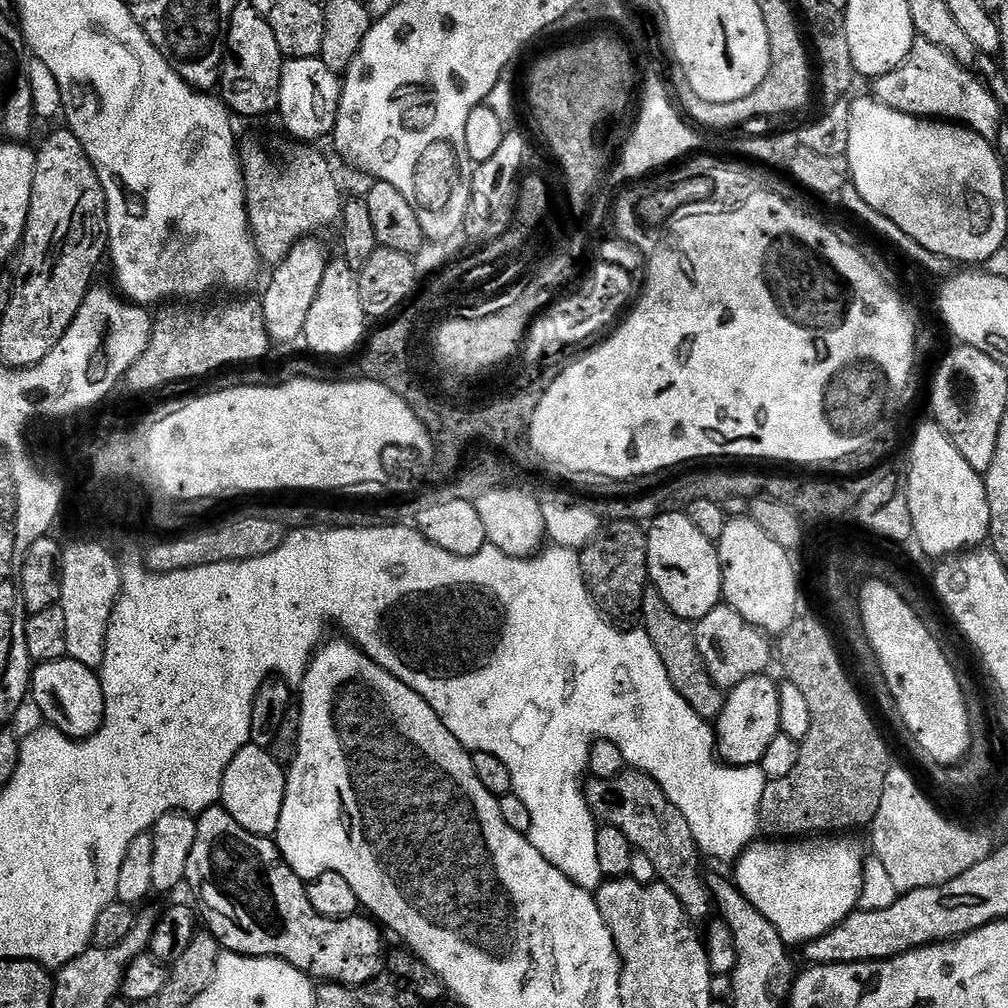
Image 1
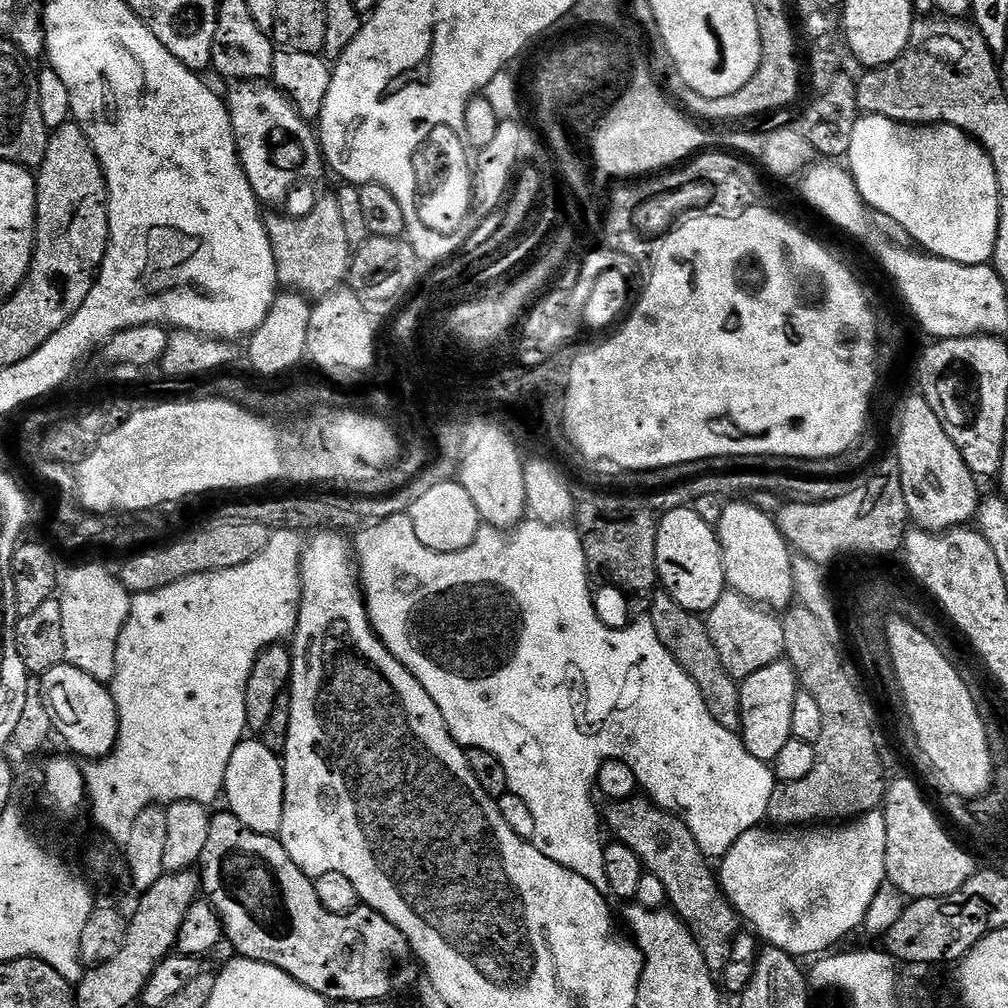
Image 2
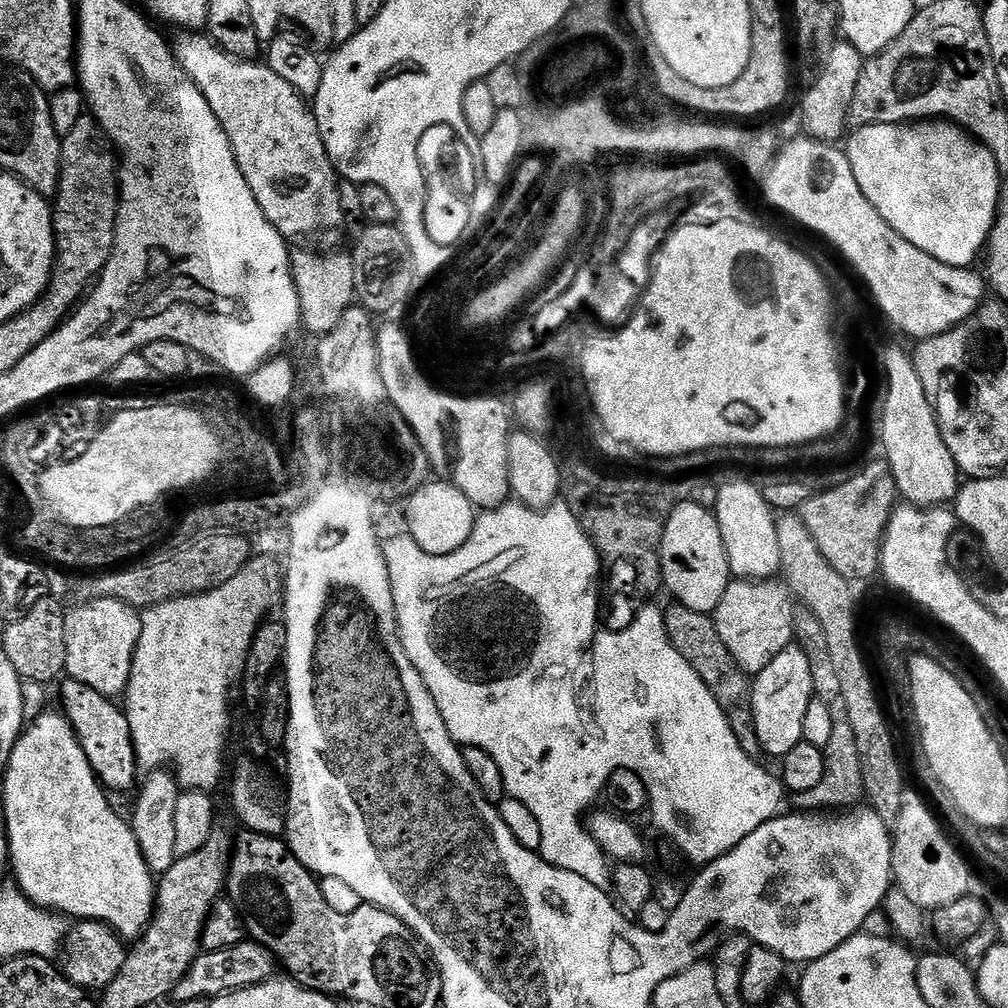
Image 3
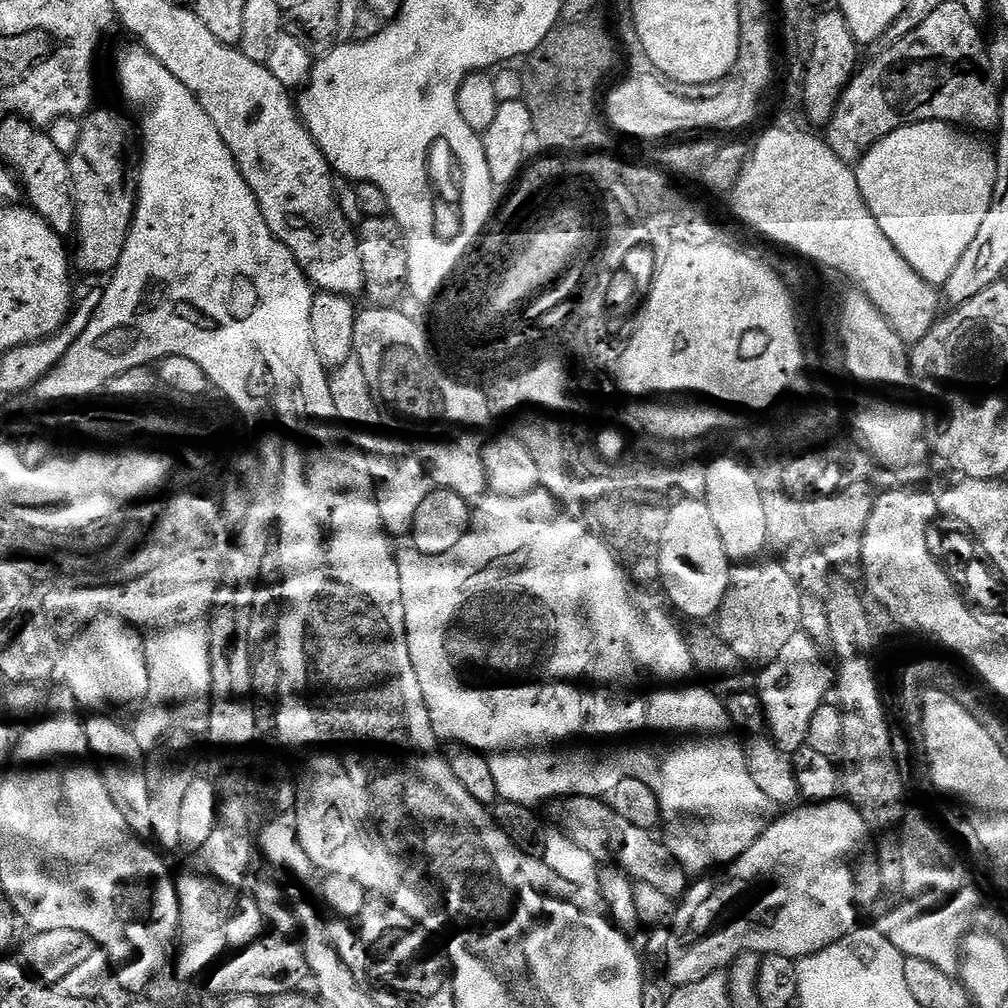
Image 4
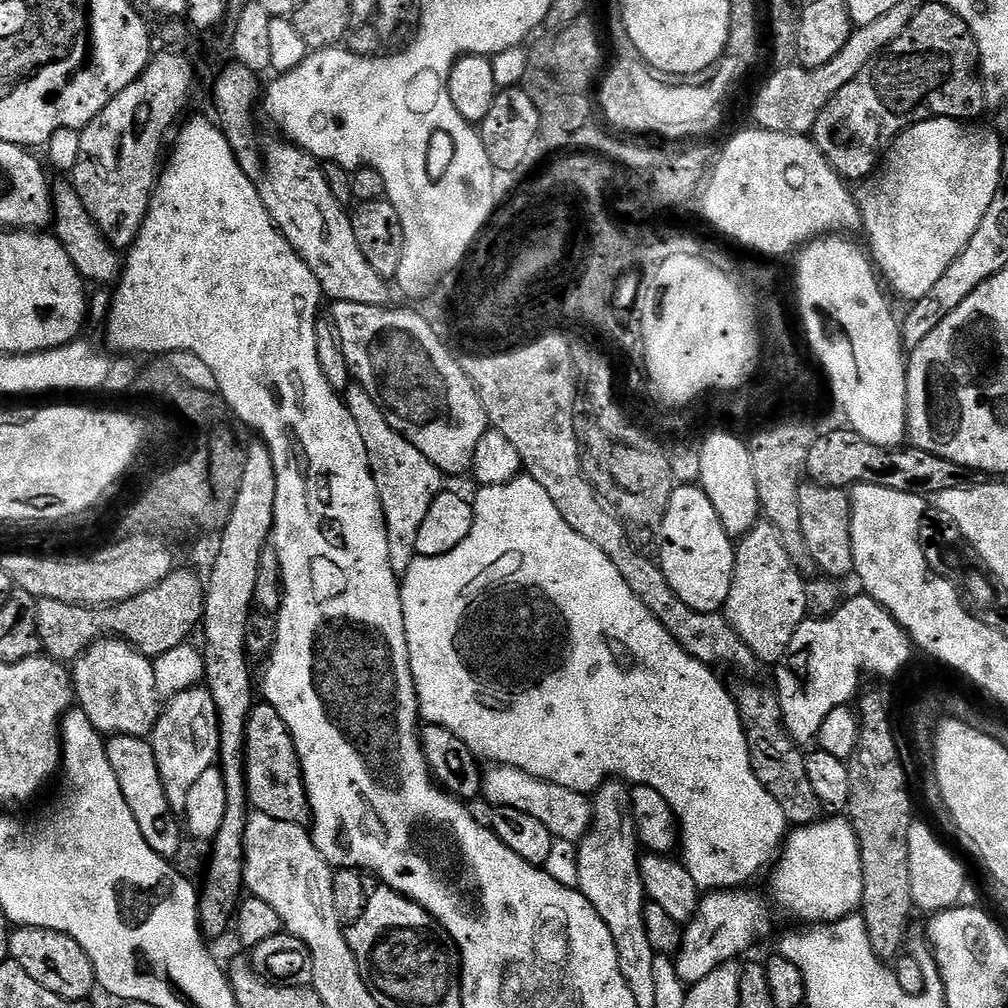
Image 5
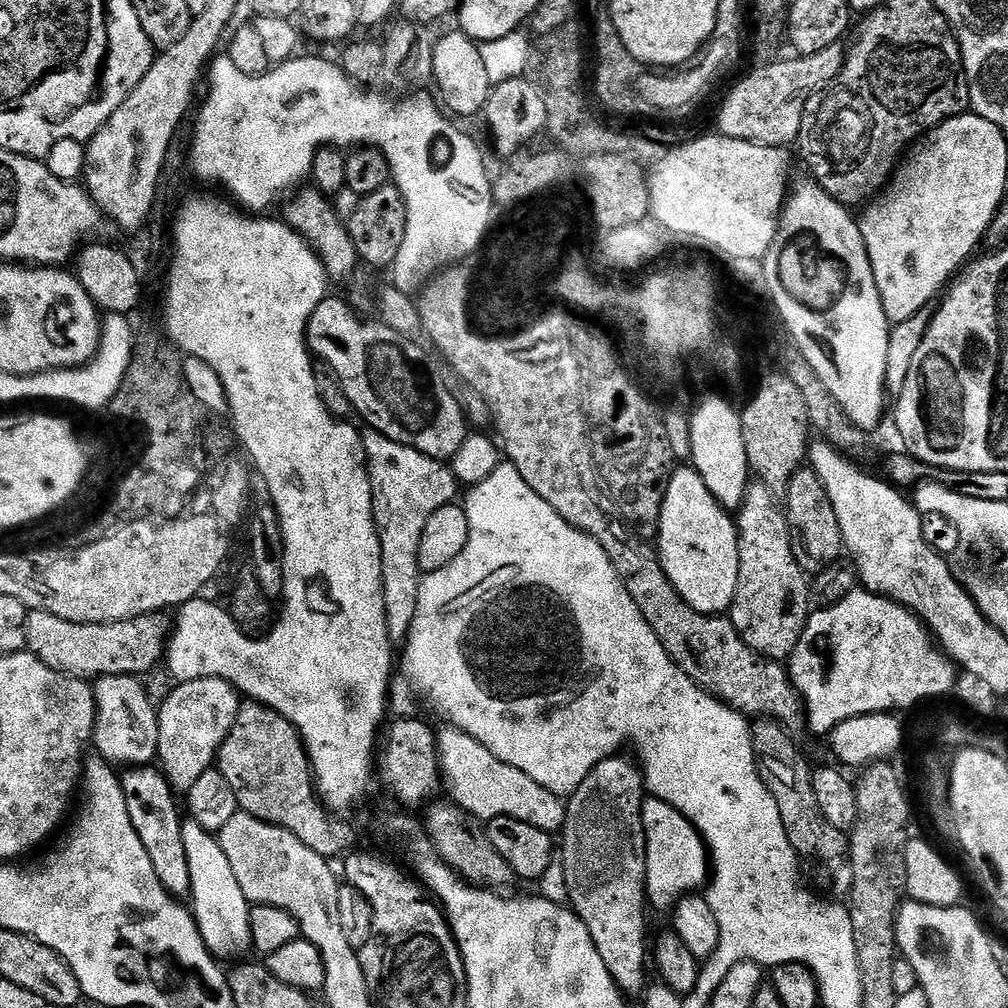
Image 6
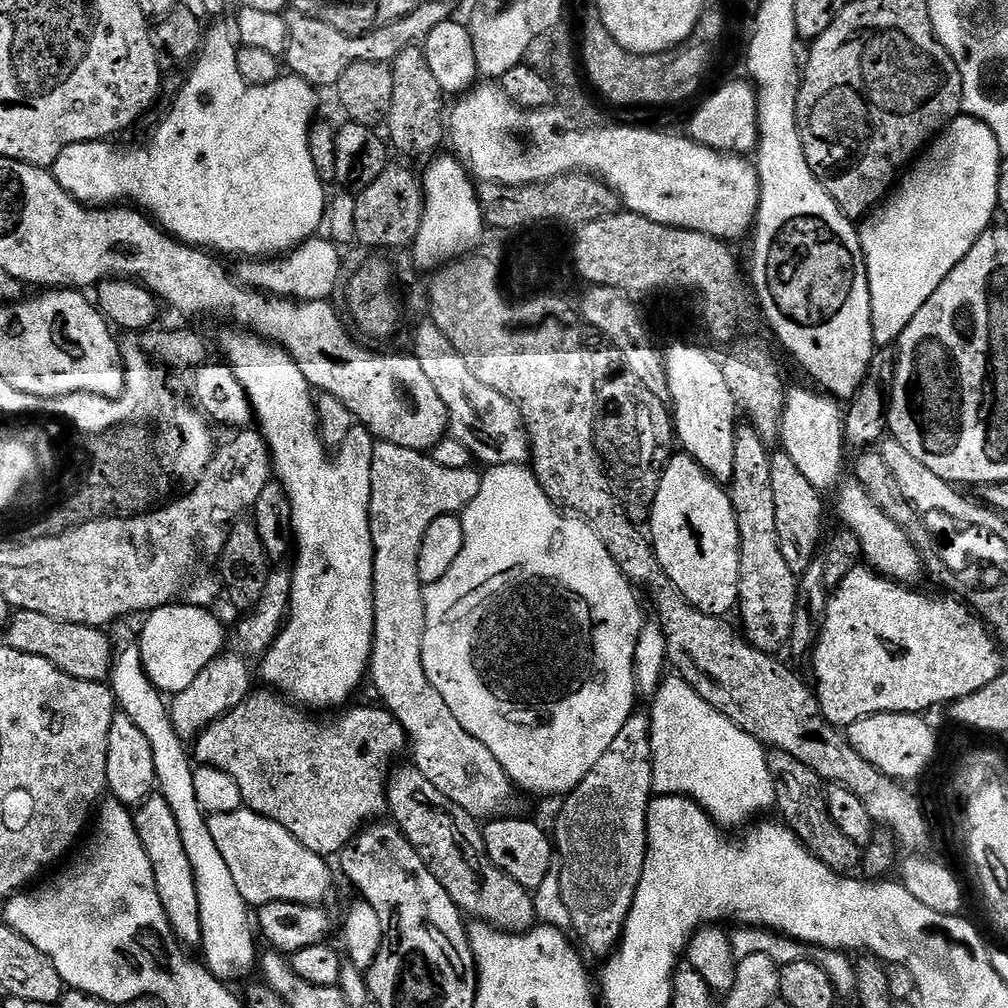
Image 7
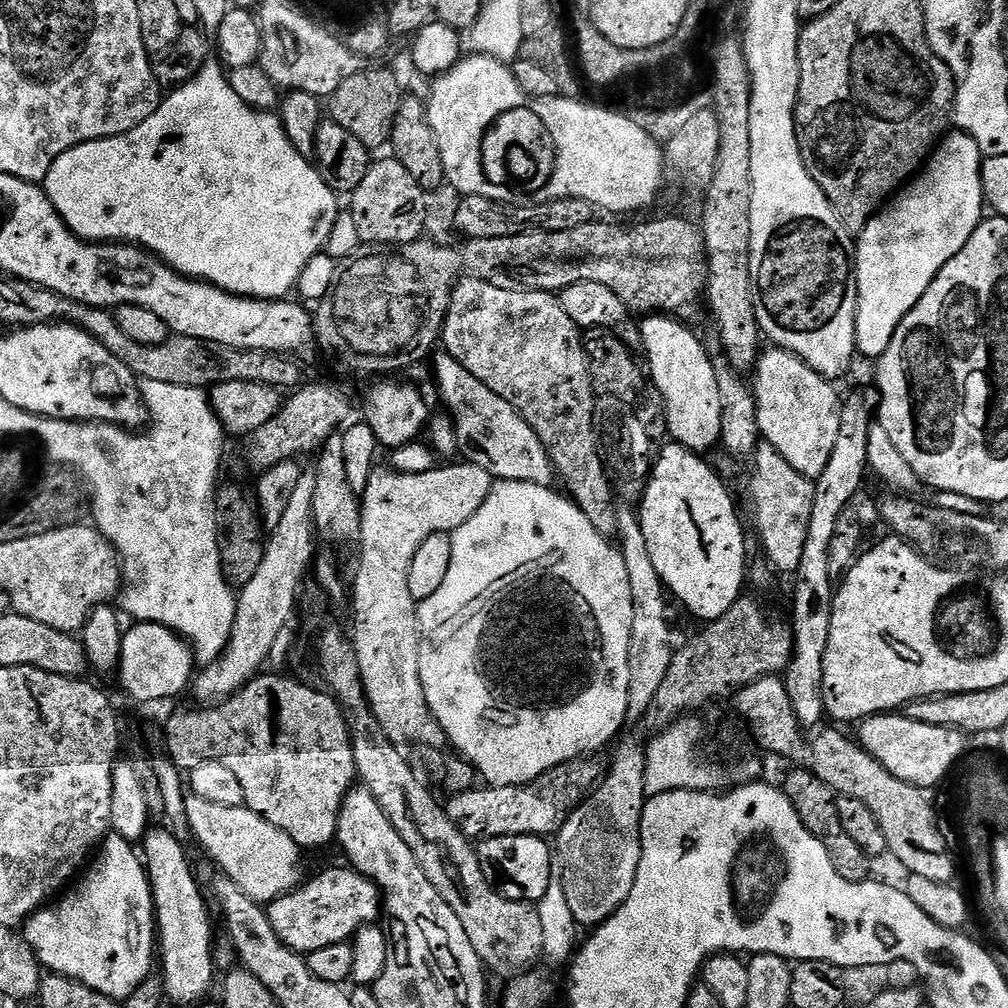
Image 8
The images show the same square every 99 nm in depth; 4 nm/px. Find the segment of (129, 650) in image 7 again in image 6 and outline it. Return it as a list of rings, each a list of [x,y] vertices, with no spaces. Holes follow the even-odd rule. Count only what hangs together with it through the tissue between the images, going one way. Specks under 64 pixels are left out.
[[[191,818],[184,820],[182,843],[186,845],[186,863],[190,865],[190,911],[196,917],[196,925],[202,934],[202,942],[211,950],[217,961],[239,961],[247,952],[253,951],[250,934],[250,914],[246,894],[234,878],[234,869],[230,867],[230,858],[222,850],[219,839]]]

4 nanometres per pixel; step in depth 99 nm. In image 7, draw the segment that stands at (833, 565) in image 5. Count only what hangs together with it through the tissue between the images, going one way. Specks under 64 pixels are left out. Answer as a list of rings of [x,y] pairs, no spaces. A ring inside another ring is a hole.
[[[776,450],[771,453],[772,469],[770,470],[770,483],[774,485],[774,511],[778,521],[778,546],[782,546],[782,554],[786,558],[786,563],[790,565],[790,570],[796,573],[805,572],[813,560],[817,559],[818,553],[822,548],[824,536],[824,499],[825,497],[794,466],[794,458],[782,450]]]

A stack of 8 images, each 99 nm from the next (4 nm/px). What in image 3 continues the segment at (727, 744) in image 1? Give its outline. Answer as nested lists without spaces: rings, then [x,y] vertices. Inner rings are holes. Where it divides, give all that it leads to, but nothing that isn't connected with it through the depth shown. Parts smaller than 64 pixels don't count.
[[[790,646],[766,666],[751,681],[752,685],[752,714],[754,730],[758,734],[761,753],[766,757],[783,758],[798,746],[804,739],[804,722],[806,706],[814,698],[812,691],[812,667],[808,656],[799,646]]]

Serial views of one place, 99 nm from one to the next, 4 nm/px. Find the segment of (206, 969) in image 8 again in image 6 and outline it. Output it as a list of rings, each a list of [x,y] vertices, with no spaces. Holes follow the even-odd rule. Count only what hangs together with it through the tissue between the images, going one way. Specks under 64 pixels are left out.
[[[132,766],[128,773],[120,776],[122,794],[126,794],[126,811],[130,814],[130,822],[134,830],[138,830],[138,838],[142,838],[142,846],[146,846],[146,854],[150,854],[150,863],[154,865],[154,874],[158,874],[158,882],[167,890],[170,896],[187,897],[190,893],[190,865],[186,863],[186,845],[182,843],[182,808],[176,805],[174,795],[163,771],[156,766]]]

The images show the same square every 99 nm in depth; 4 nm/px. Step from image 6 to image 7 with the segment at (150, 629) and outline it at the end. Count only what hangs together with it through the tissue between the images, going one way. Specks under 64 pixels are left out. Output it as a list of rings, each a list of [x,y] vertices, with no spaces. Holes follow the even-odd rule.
[[[13,611],[6,629],[6,642],[22,654],[34,654],[46,658],[58,670],[79,680],[109,679],[112,670],[112,641],[107,631],[91,628],[85,624],[62,622],[58,618],[46,618],[46,614]]]

